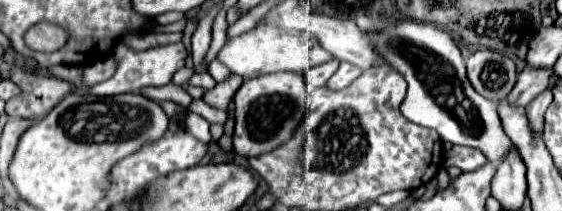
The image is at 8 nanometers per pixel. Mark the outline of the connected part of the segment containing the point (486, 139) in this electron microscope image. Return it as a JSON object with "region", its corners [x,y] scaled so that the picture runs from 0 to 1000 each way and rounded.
{"region":[[[712,104],[708,123],[687,133],[676,161],[658,171],[669,246],[683,265],[683,294],[719,351],[726,436],[715,483],[715,540],[747,597],[769,607],[786,664],[801,682],[822,682],[840,701],[861,701],[868,758],[886,777],[890,739],[911,701],[907,654],[897,635],[883,493],[847,445],[836,379],[829,370],[829,313],[815,218],[801,152],[751,104]]]}

